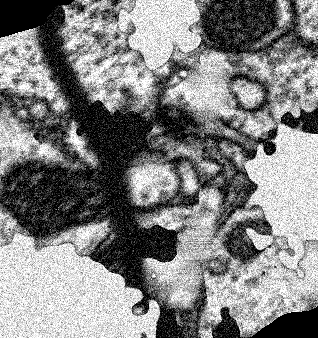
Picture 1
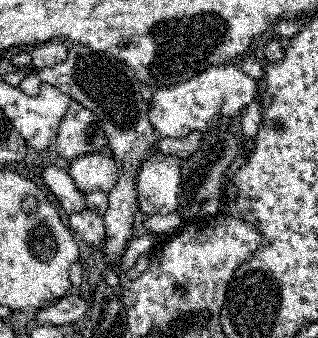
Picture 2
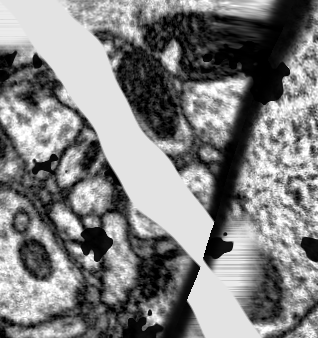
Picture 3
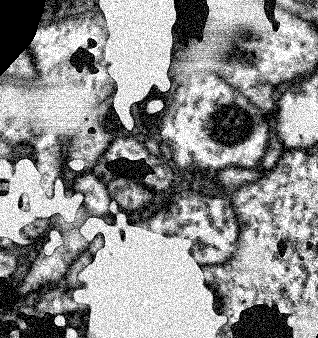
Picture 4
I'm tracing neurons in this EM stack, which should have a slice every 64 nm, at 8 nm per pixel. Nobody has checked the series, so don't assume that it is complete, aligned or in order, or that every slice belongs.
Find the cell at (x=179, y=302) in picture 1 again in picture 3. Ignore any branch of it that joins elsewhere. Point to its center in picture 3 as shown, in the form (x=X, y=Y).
(x=69, y=227)

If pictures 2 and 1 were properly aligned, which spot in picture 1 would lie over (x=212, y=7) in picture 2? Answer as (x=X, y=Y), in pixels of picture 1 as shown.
(x=0, y=200)

